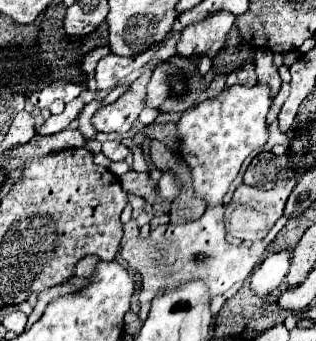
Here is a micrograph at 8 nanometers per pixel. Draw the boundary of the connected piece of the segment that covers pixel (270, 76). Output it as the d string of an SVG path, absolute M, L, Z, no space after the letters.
M269 49L255 51L255 71L257 71L257 81L267 83L271 89L271 97L275 97L281 87L281 79L279 79L275 61L273 61L273 51Z

